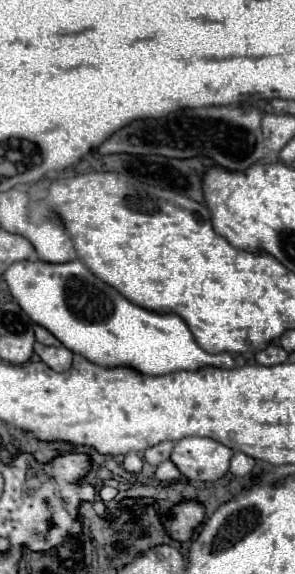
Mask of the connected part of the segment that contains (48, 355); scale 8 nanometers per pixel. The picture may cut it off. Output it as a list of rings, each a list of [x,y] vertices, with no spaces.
[[[34,344],[34,352],[40,356],[42,362],[46,362],[52,370],[64,372],[72,364],[72,352],[64,346],[54,348],[54,346],[44,346],[44,344]]]

